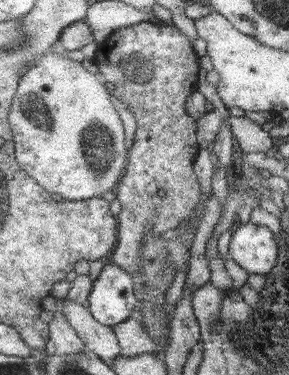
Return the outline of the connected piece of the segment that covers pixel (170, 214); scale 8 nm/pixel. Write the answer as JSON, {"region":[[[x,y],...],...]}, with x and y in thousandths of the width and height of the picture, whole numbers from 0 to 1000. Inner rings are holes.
{"region":[[[526,56],[484,59],[484,64],[467,64],[453,72],[401,80],[363,115],[343,117],[343,141],[329,147],[325,160],[343,179],[349,208],[394,229],[394,259],[412,259],[415,269],[436,272],[436,277],[450,283],[450,293],[457,293],[453,299],[467,307],[478,325],[467,384],[446,403],[446,432],[436,448],[436,464],[429,464],[429,475],[408,485],[405,496],[405,531],[422,544],[426,557],[422,565],[415,565],[415,576],[405,579],[412,589],[412,643],[391,672],[394,704],[408,704],[415,715],[429,715],[443,720],[450,731],[464,733],[481,731],[484,715],[491,715],[491,661],[498,661],[498,640],[505,640],[505,629],[519,624],[519,613],[526,613],[540,629],[554,629],[554,624],[588,624],[623,603],[623,595],[630,595],[637,584],[657,584],[657,576],[671,568],[671,555],[696,533],[696,491],[685,480],[685,467],[675,461],[675,432],[696,397],[696,384],[682,365],[689,339],[682,336],[682,320],[654,309],[647,288],[654,259],[685,245],[696,179],[689,176],[689,152],[678,147],[678,139],[671,139],[671,128],[664,128],[664,109],[630,85],[630,80],[606,64],[592,69],[571,64],[547,67]]]}

